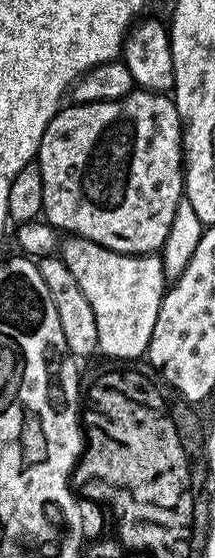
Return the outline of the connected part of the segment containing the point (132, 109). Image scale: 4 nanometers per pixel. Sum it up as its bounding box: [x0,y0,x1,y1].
[36,91,184,255]

